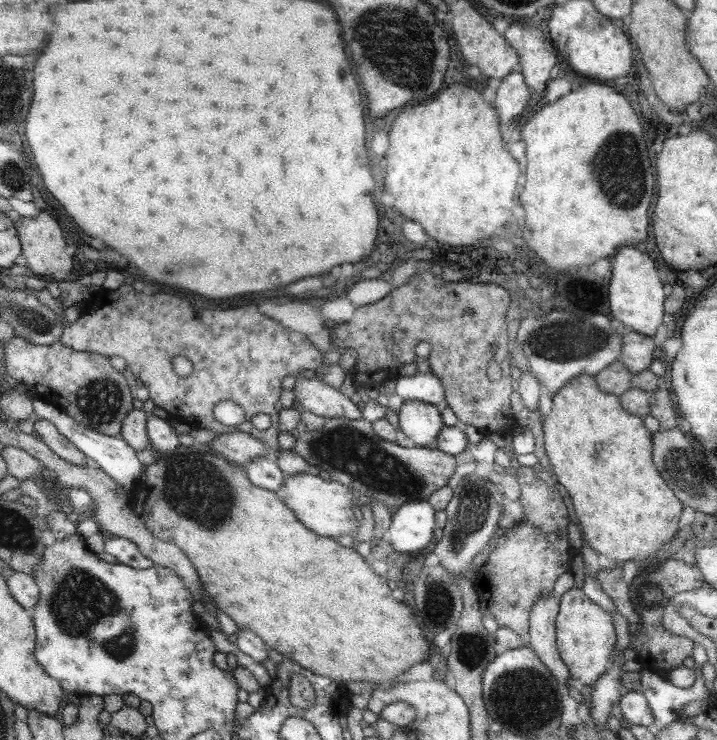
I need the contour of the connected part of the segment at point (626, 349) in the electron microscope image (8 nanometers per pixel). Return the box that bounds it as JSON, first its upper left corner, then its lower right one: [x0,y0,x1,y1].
[620,331,659,374]

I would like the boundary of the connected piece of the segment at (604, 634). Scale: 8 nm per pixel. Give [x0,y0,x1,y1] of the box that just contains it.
[555,588,616,686]

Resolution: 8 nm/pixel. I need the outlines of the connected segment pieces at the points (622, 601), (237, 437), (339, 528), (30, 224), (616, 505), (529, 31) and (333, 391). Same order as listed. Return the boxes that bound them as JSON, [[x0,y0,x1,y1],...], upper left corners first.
[[596,567,640,632],[201,431,269,466],[277,472,364,540],[16,212,72,278],[543,374,682,572],[504,19,556,92],[293,376,363,420]]

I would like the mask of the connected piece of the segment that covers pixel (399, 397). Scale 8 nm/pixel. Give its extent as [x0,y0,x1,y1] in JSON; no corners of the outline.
[389,372,445,411]

